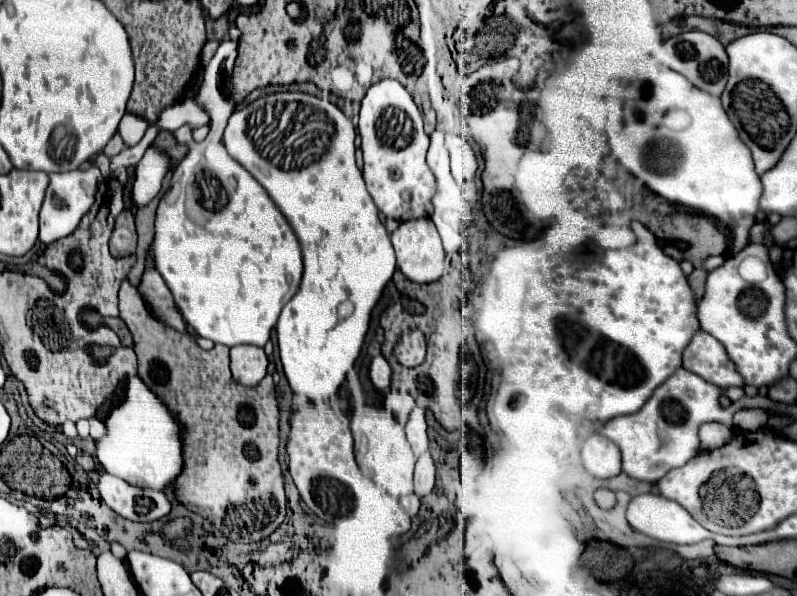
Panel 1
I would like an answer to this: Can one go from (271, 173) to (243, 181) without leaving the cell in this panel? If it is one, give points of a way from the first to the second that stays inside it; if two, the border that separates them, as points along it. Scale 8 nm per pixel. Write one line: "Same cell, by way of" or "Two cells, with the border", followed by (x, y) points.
Two cells, with the border (230, 155), (267, 191), (279, 212), (287, 219), (301, 247)

